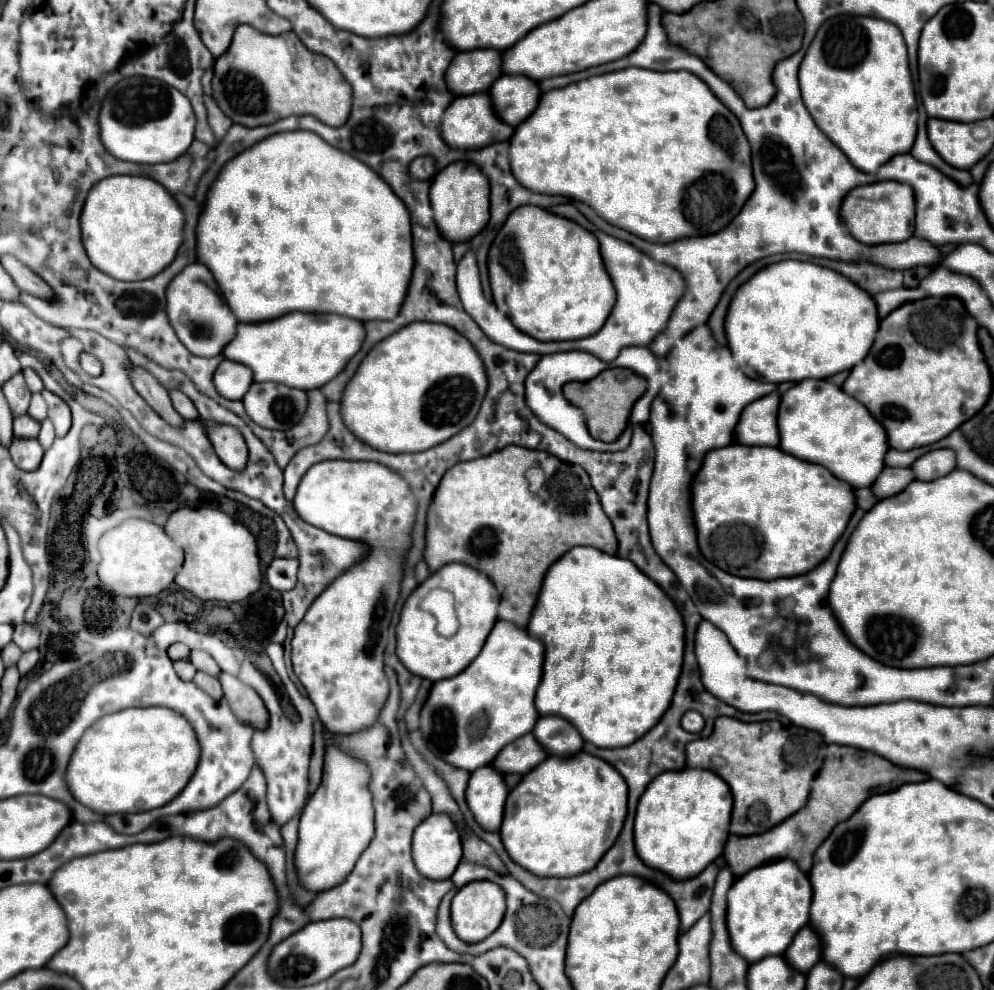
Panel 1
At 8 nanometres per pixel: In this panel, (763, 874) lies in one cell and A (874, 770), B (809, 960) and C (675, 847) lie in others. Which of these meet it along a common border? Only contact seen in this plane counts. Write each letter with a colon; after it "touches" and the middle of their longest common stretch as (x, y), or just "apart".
A: touches (774, 861)
B: touches (794, 937)
C: apart

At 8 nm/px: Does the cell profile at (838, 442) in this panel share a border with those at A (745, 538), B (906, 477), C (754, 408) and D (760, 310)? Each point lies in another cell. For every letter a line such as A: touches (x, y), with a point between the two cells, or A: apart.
A: touches (818, 464)
B: touches (878, 477)
C: touches (777, 421)
D: touches (811, 378)

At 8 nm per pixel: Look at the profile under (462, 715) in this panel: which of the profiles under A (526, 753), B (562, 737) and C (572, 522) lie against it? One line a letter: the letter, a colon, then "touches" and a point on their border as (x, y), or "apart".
A: touches (508, 743)
B: touches (535, 723)
C: touches (512, 622)

